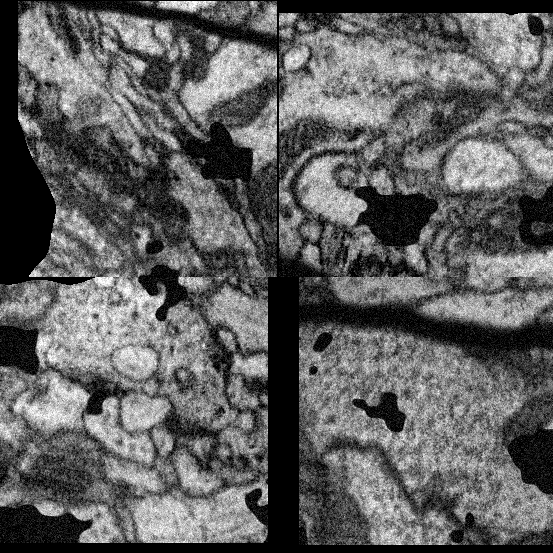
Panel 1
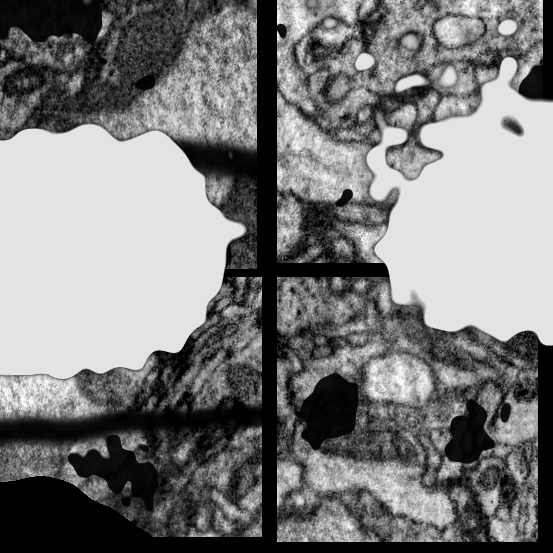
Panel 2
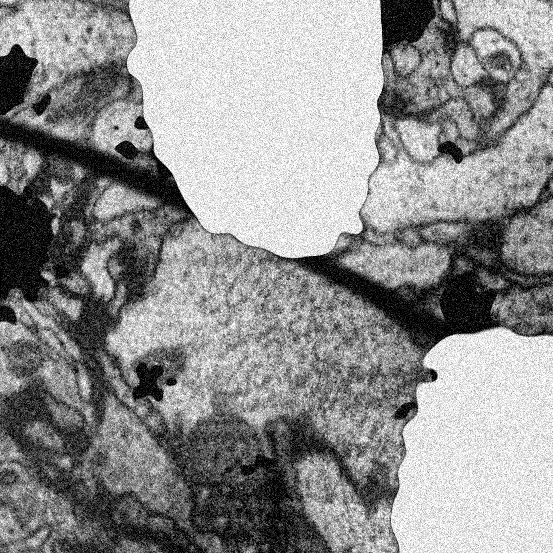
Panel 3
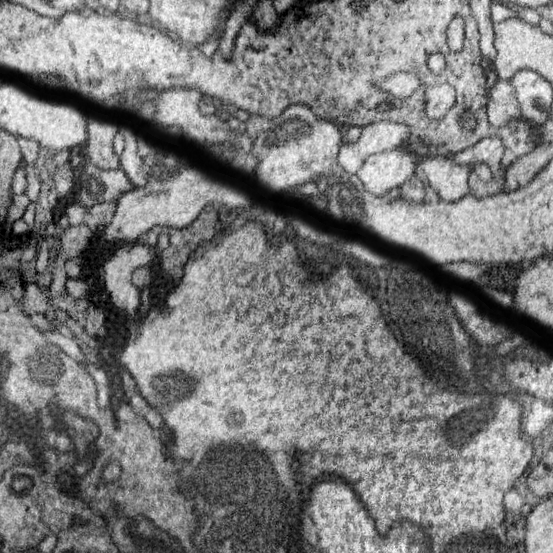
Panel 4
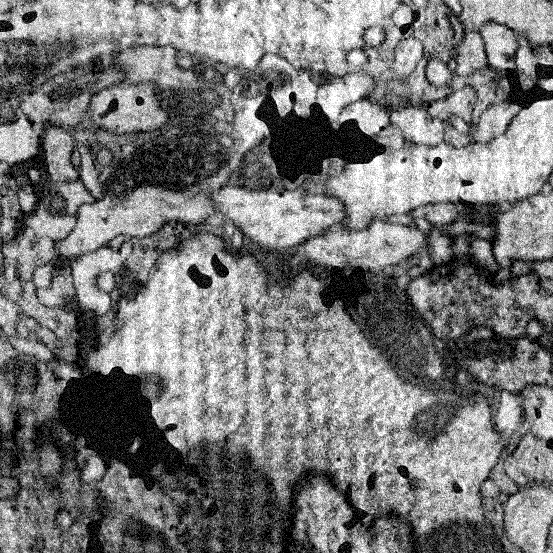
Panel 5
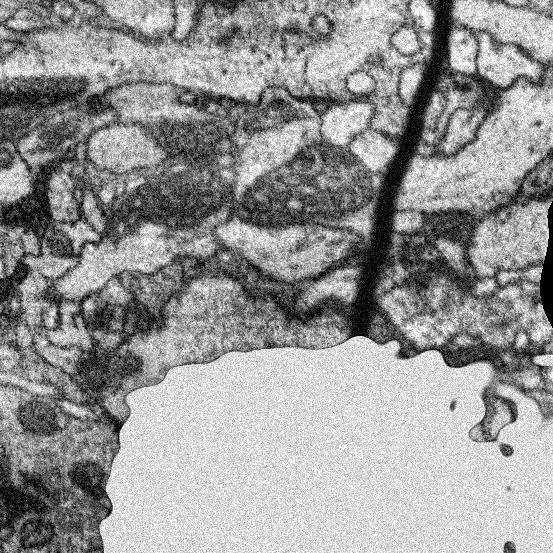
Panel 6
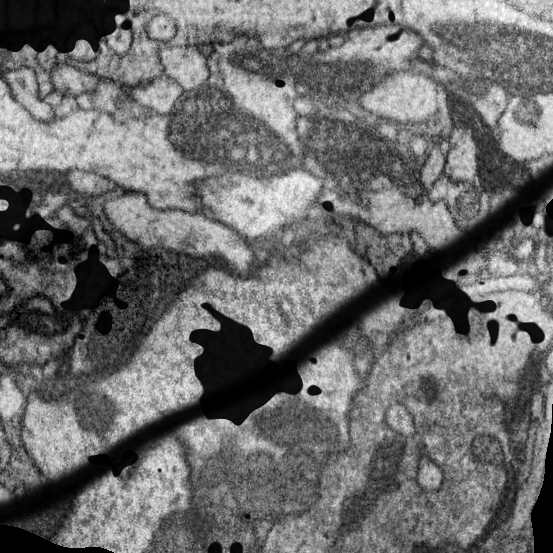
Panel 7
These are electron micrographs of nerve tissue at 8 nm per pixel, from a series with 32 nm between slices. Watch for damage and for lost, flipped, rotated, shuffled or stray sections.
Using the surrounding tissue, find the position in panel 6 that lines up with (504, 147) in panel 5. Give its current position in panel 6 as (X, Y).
(474, 154)

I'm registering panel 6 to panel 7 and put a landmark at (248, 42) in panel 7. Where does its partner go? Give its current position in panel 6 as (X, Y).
(275, 99)

